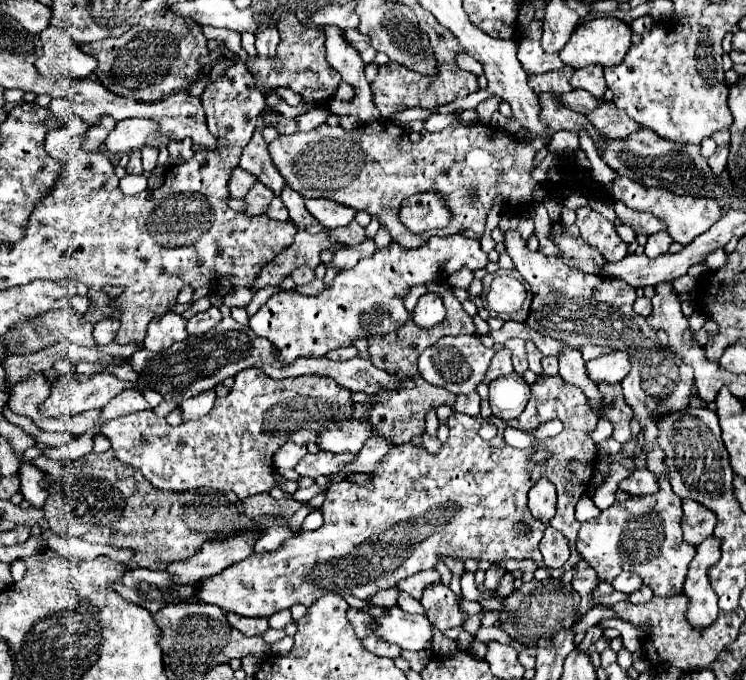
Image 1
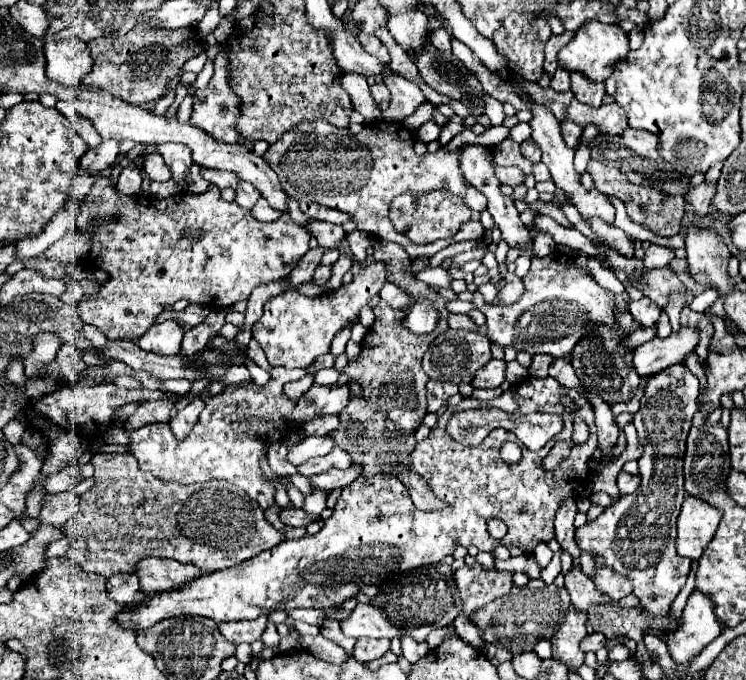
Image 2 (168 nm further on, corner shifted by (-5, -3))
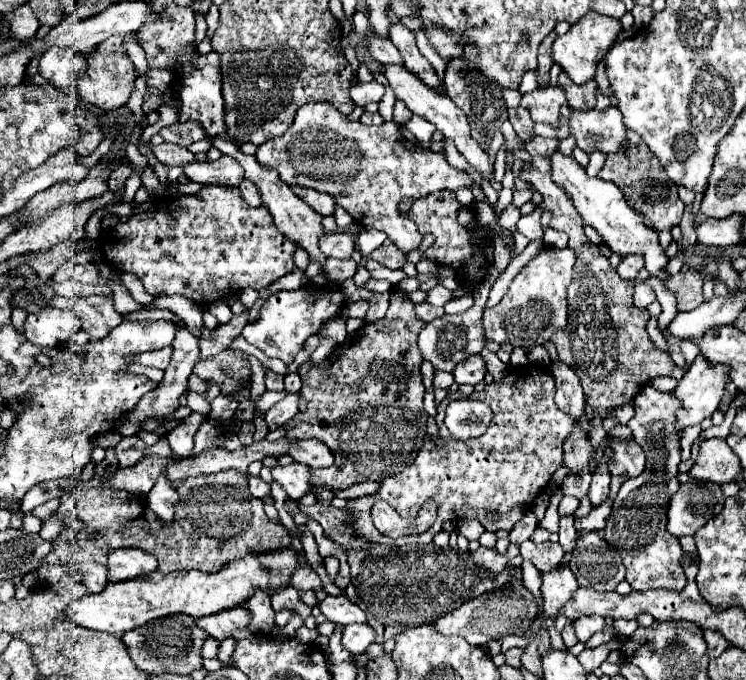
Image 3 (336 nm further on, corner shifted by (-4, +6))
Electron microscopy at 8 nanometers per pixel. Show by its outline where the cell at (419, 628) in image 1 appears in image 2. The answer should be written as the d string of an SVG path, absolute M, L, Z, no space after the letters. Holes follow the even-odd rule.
M357 604L355 610L341 620L341 632L351 638L401 638L405 632L403 628L397 628L389 622L389 618L383 614L383 610L377 610L369 604Z

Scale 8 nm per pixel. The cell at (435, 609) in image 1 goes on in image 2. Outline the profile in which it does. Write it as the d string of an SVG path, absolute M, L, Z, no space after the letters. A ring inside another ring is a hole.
M481 564L463 566L455 572L455 582L463 600L463 614L469 616L471 612L483 608L491 600L509 594L513 588L511 572L487 570Z

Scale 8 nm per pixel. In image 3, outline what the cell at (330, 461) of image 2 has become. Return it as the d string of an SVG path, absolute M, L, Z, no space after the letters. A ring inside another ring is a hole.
M308 439L302 445L298 445L298 449L294 449L294 453L290 453L290 457L294 457L296 463L306 463L310 467L332 467L334 465L334 453L322 445L322 441L318 439Z

